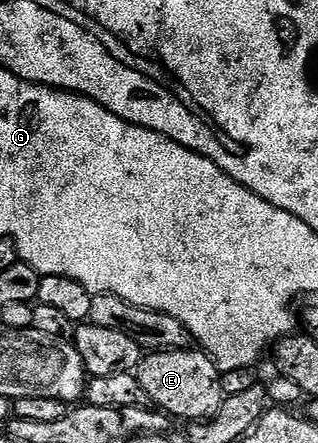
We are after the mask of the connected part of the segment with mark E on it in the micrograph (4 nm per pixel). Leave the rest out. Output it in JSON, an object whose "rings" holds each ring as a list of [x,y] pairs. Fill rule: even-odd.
{"rings":[[[197,348],[146,353],[135,373],[139,384],[143,384],[147,391],[150,403],[168,414],[170,419],[182,418],[185,424],[214,418],[227,397],[221,383],[222,371],[217,369],[208,354]]]}

